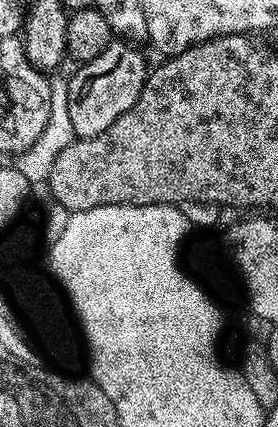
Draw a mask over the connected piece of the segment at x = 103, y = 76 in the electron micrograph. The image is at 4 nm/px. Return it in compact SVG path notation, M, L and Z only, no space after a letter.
M113 40L105 52L101 52L101 56L82 63L79 71L67 78L69 117L76 139L92 138L105 132L105 128L109 128L117 116L129 112L129 108L137 104L147 83L149 65L135 46L138 45L127 40Z

